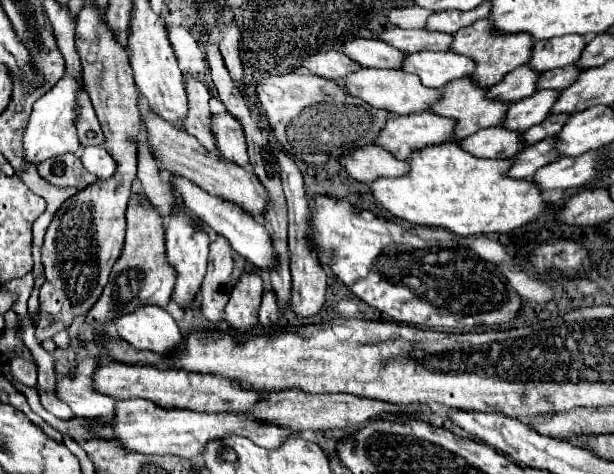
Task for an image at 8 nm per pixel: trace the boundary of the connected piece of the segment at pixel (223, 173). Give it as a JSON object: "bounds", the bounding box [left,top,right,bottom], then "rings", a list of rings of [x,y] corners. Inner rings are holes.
{"bounds":[143,114,267,216],"rings":[[[145,114],[143,124],[147,130],[147,140],[149,140],[151,152],[153,152],[155,160],[161,164],[161,174],[165,180],[169,174],[179,174],[179,176],[191,178],[191,182],[199,182],[199,186],[207,188],[207,192],[219,194],[221,198],[227,198],[229,202],[243,204],[245,210],[249,210],[249,214],[253,214],[253,216],[265,214],[267,194],[265,194],[263,184],[253,174],[251,166],[241,168],[241,166],[225,160],[219,154],[211,154],[209,150],[203,148],[203,144],[199,146],[199,142],[193,136],[189,136],[185,130],[179,130],[177,126],[165,122],[163,118],[159,118],[155,114]]]}

